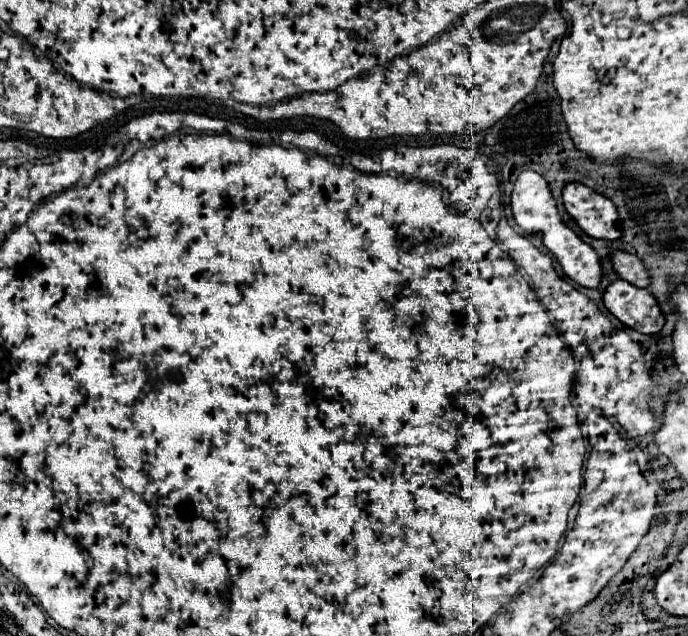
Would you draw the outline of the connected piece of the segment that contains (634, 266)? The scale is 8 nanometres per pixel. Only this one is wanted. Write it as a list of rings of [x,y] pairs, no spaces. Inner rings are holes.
[[[613,251],[611,253],[611,263],[613,263],[613,269],[617,271],[617,275],[629,283],[633,283],[635,287],[647,287],[649,285],[649,275],[643,267],[643,263],[627,253],[627,251]]]

